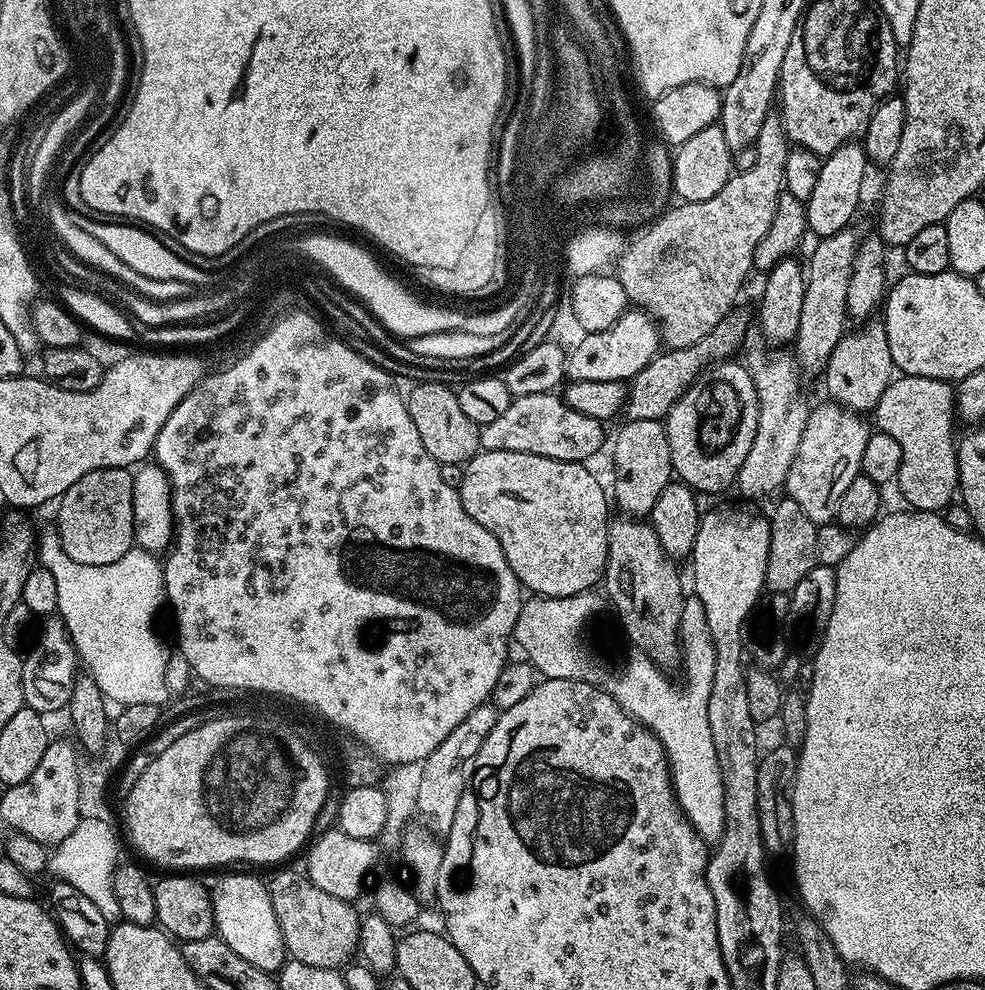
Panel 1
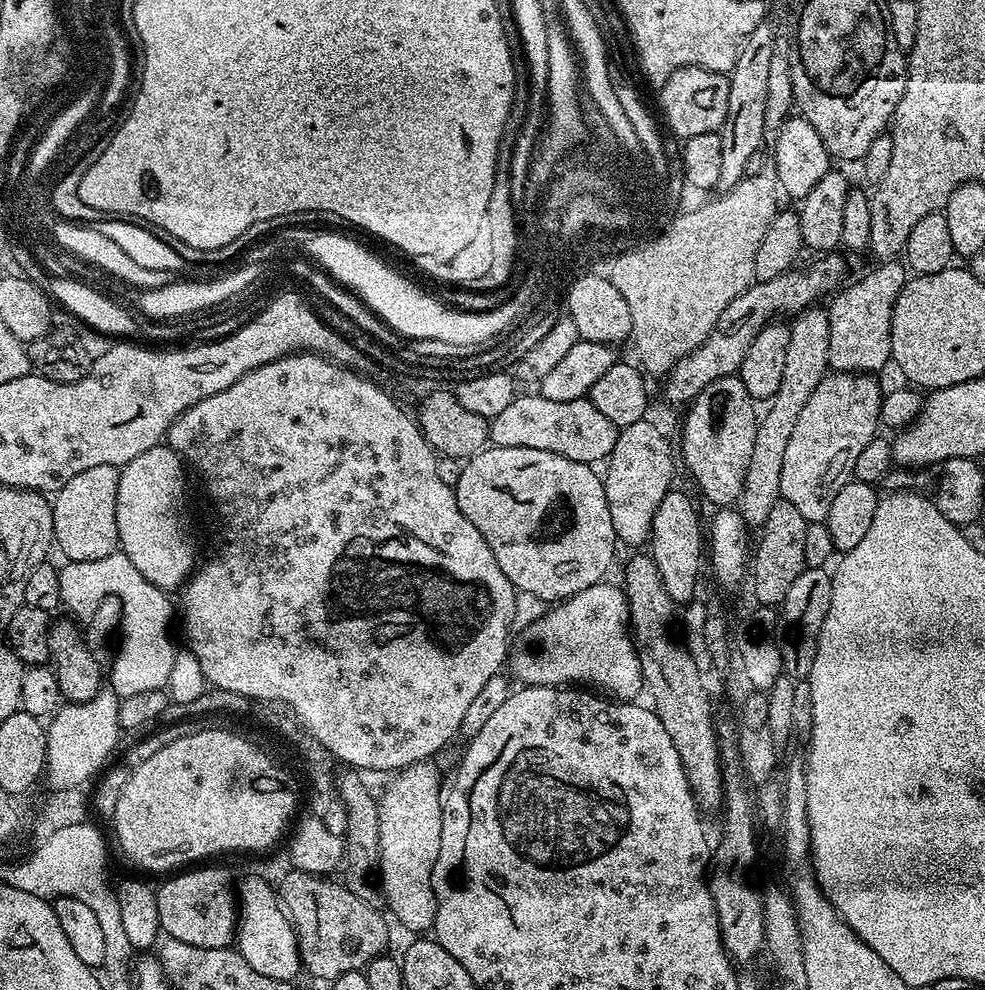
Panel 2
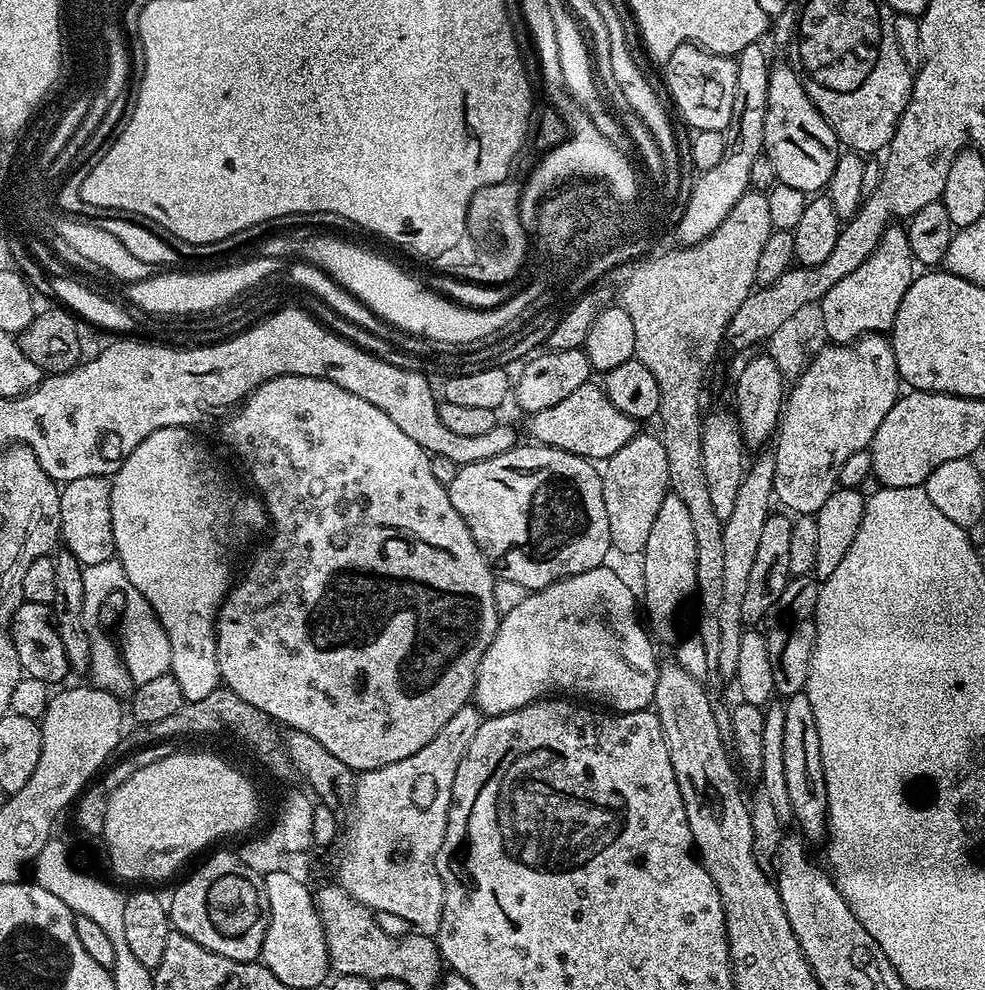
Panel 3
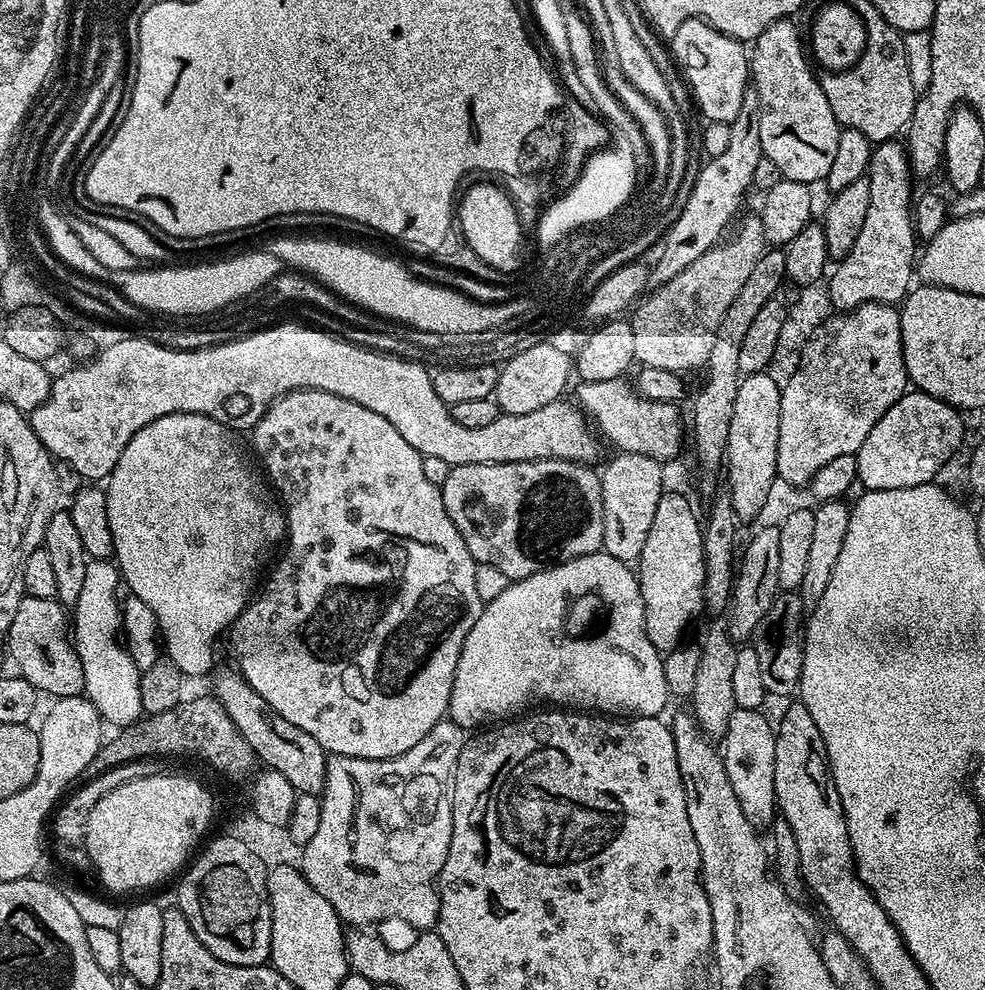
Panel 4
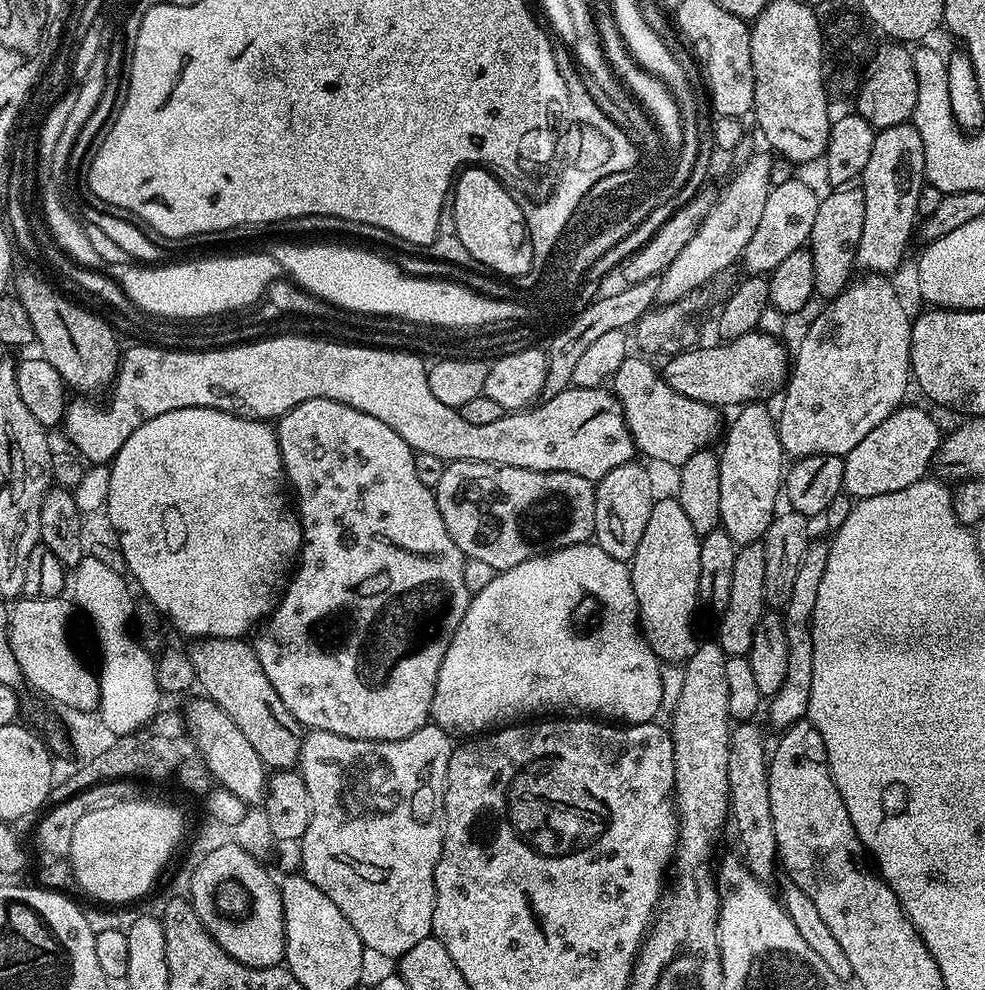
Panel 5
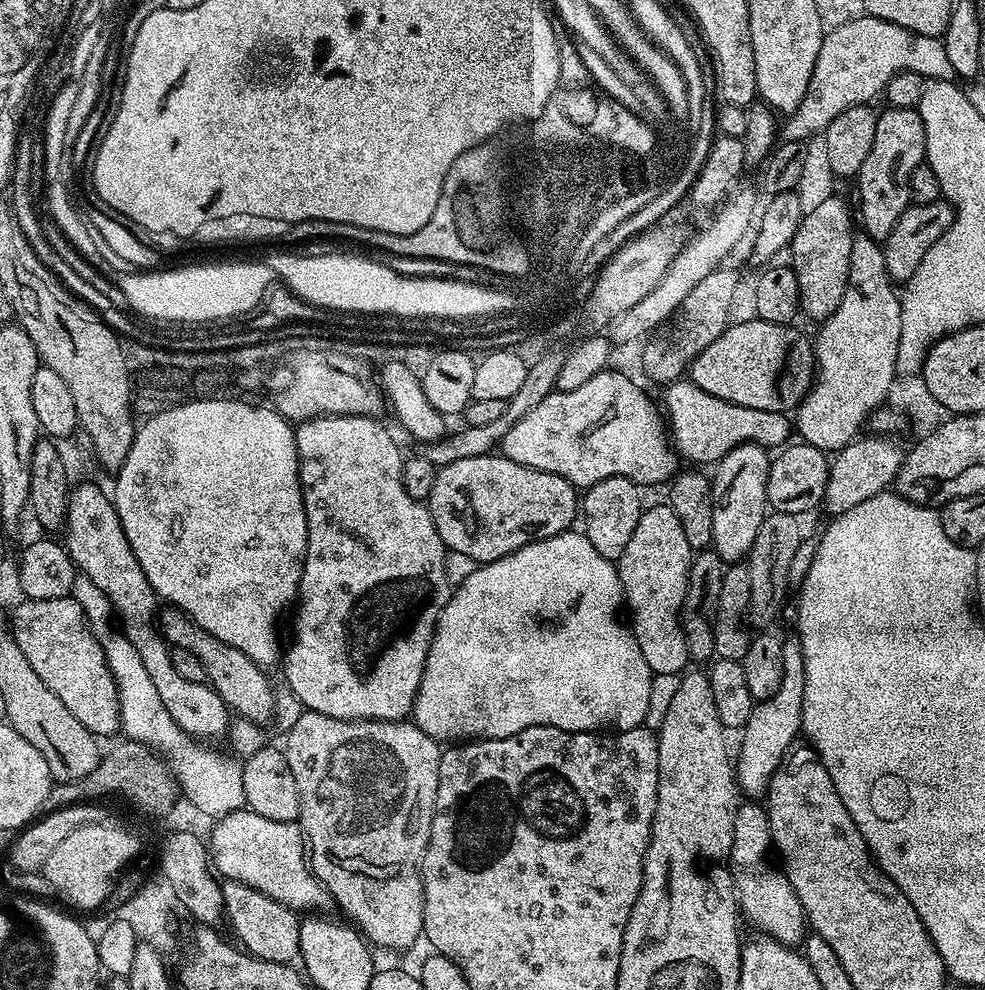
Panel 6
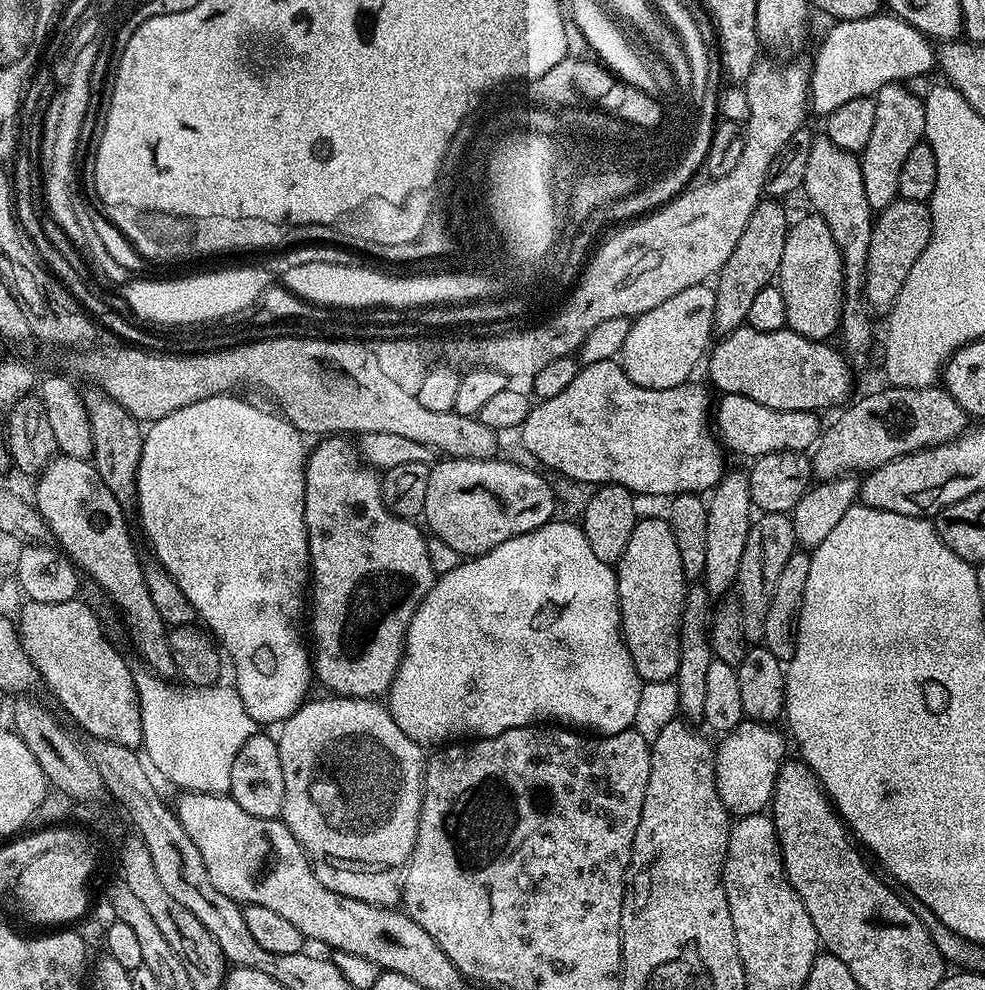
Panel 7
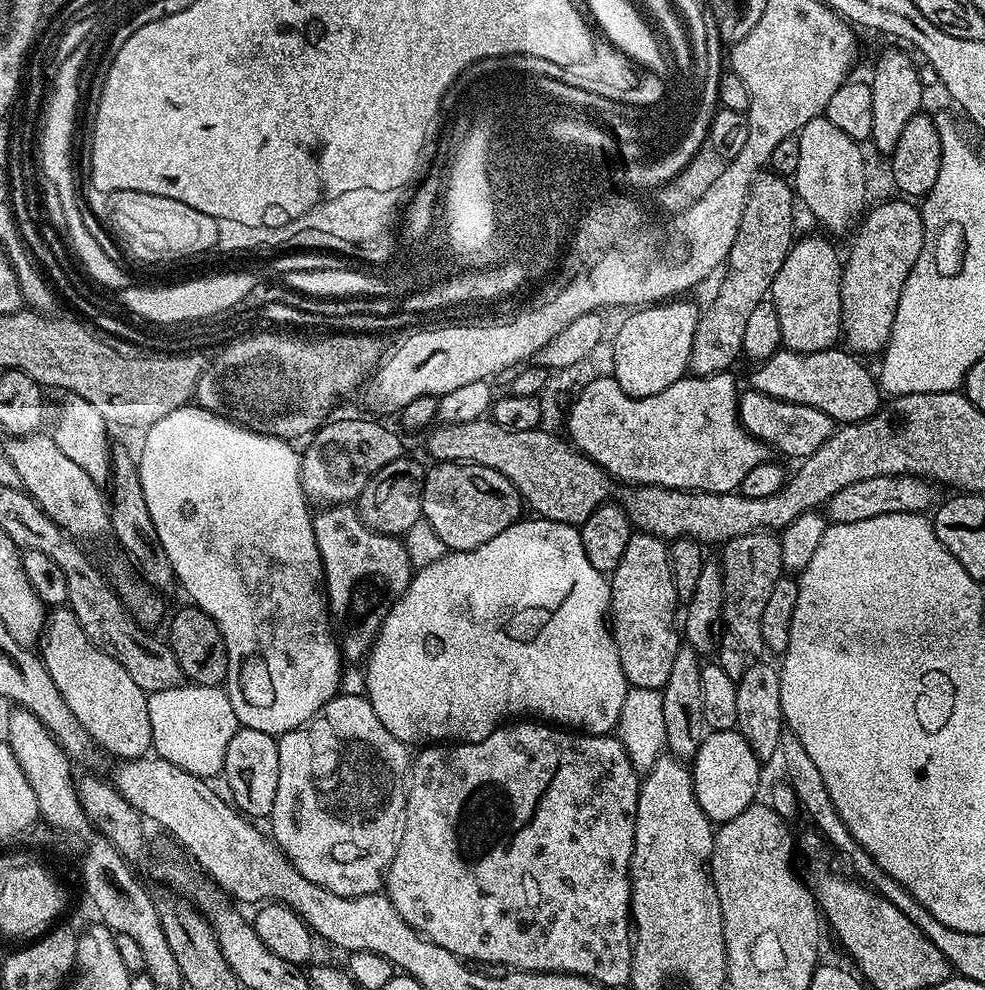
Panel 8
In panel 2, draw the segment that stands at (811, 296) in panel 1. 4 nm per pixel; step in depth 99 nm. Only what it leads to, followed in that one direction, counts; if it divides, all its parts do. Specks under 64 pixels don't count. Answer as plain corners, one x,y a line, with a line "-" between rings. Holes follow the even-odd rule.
813,306
805,308
803,312
795,313
790,324
790,347
786,350
786,363
782,369
782,383
778,390
767,401
768,409
763,409
756,425
754,434
754,450
750,454
750,466
746,466
746,478
742,482
742,494
738,501
738,511
747,522
749,529
758,530
766,522
770,515
770,509
774,502
782,497
780,494
780,483
782,482
782,461
786,454
786,445
794,431
794,425
798,422
798,414
802,414
806,401
810,394
814,394
814,386
822,382
822,378
828,375
828,351
830,350
830,322
828,321
828,310
824,306

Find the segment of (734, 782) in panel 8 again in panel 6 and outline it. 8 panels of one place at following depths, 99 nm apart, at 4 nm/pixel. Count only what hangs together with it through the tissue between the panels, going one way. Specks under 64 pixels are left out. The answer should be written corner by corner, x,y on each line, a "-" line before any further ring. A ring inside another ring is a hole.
799,635
783,637
782,646
782,686
770,697
753,703
752,713
742,729
744,736
740,740
740,753
734,756
736,783
743,795
748,798
760,798
765,795
778,766
793,747
795,736
802,732
802,702
806,692
806,670
802,658
802,646

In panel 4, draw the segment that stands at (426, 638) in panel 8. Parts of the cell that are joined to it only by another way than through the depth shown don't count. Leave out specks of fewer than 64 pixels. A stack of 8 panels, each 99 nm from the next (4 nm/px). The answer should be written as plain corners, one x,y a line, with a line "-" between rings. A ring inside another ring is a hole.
603,550
594,554
586,554
582,558
567,560
561,564
554,564
551,568
543,568
540,572
530,574
521,580
509,583
498,598
487,601
480,609
478,622
474,622
474,630
466,634
466,642
462,646
462,654
458,658
458,670
454,670
454,686
448,703
448,716
459,728
465,730
480,730
485,726
496,726
519,717
525,710
533,706
540,706
545,700
548,706
563,706
568,710
591,710
596,714
615,714
620,718
635,718
638,716
661,715
660,711
668,704
670,689
668,679
664,673
662,654
650,642
644,629
644,599
640,589
637,573
632,572
627,563
614,558

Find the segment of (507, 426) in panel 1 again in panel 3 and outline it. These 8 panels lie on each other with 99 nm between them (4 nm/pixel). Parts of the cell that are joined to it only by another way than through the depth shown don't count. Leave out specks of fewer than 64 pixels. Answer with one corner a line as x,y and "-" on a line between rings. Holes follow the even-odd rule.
589,382
578,386
570,398
562,398
558,406
550,406
546,410
538,410
527,417
528,432
537,444
545,444
558,450
566,450
575,456
583,456
585,460
606,462
630,438
638,434
637,421
631,420
610,398
606,398
603,387
599,383

